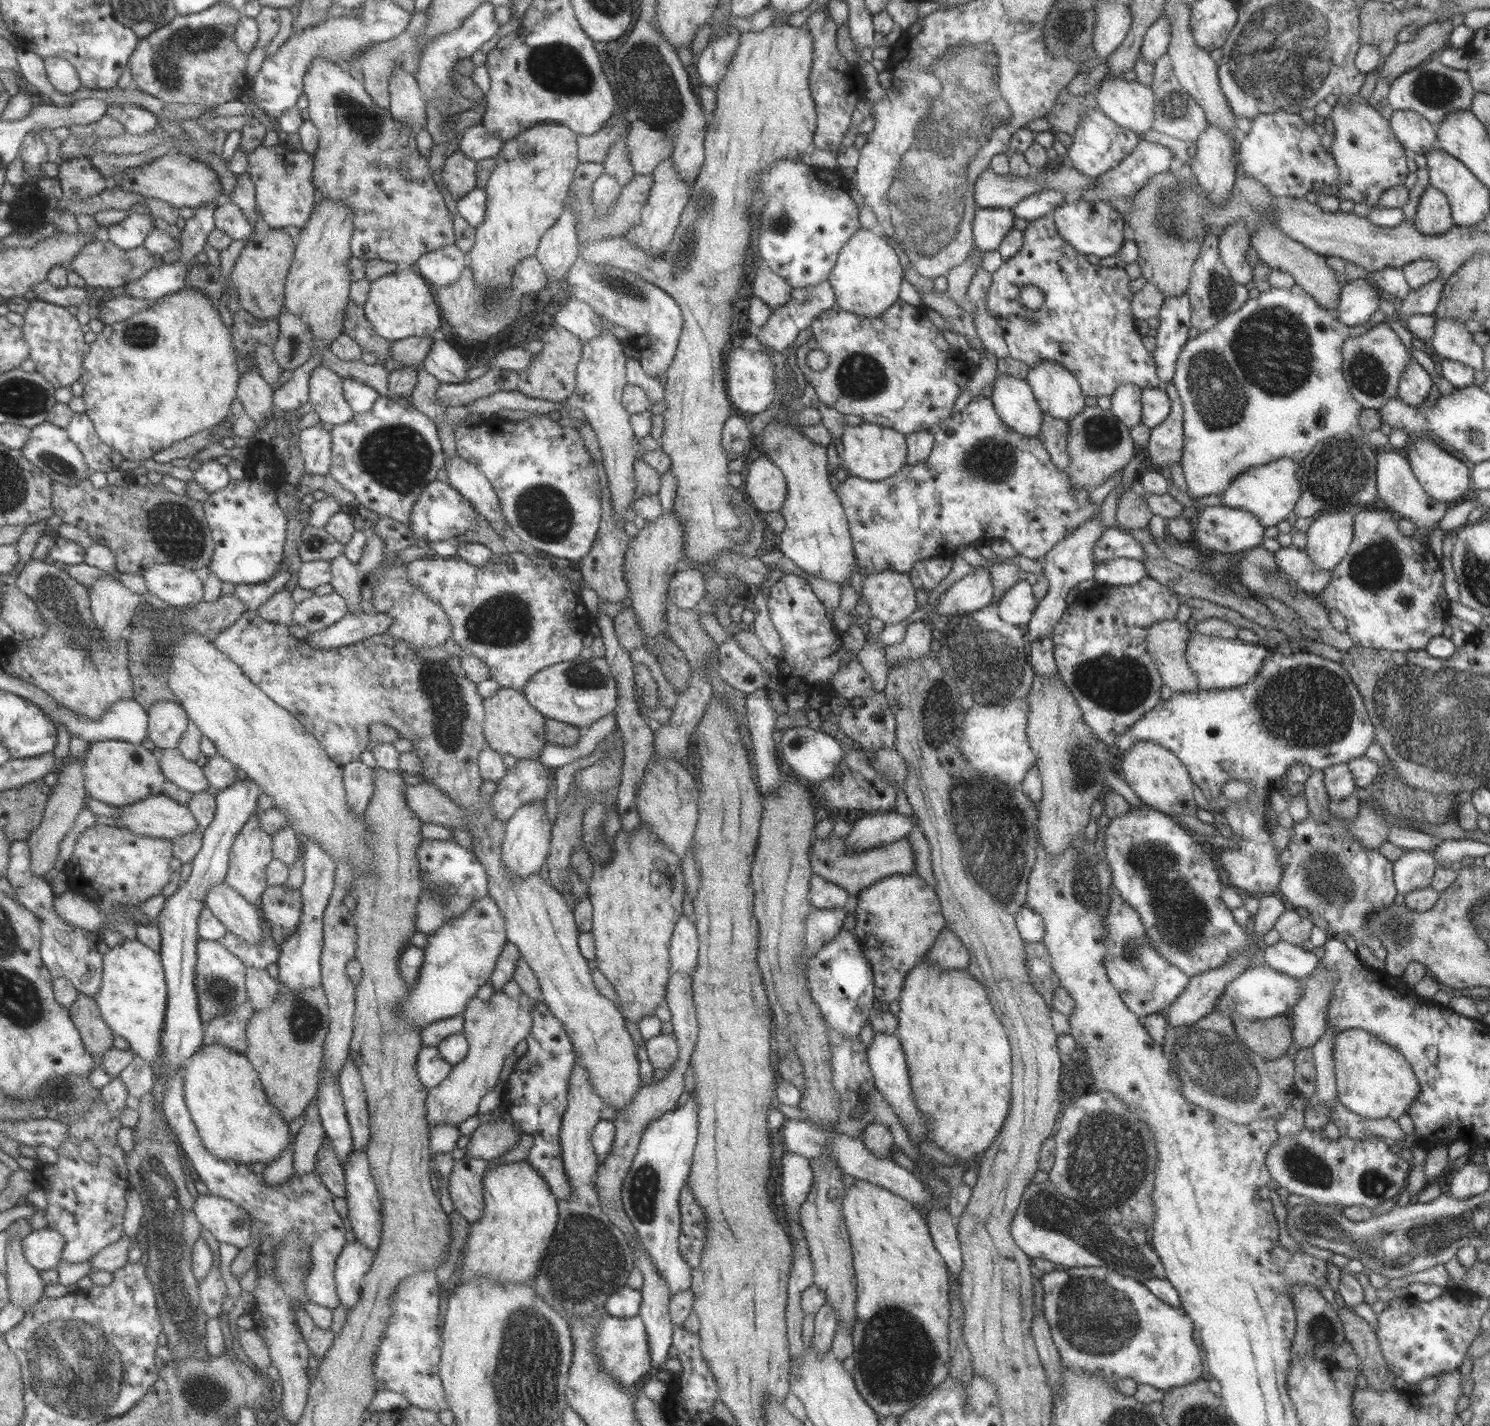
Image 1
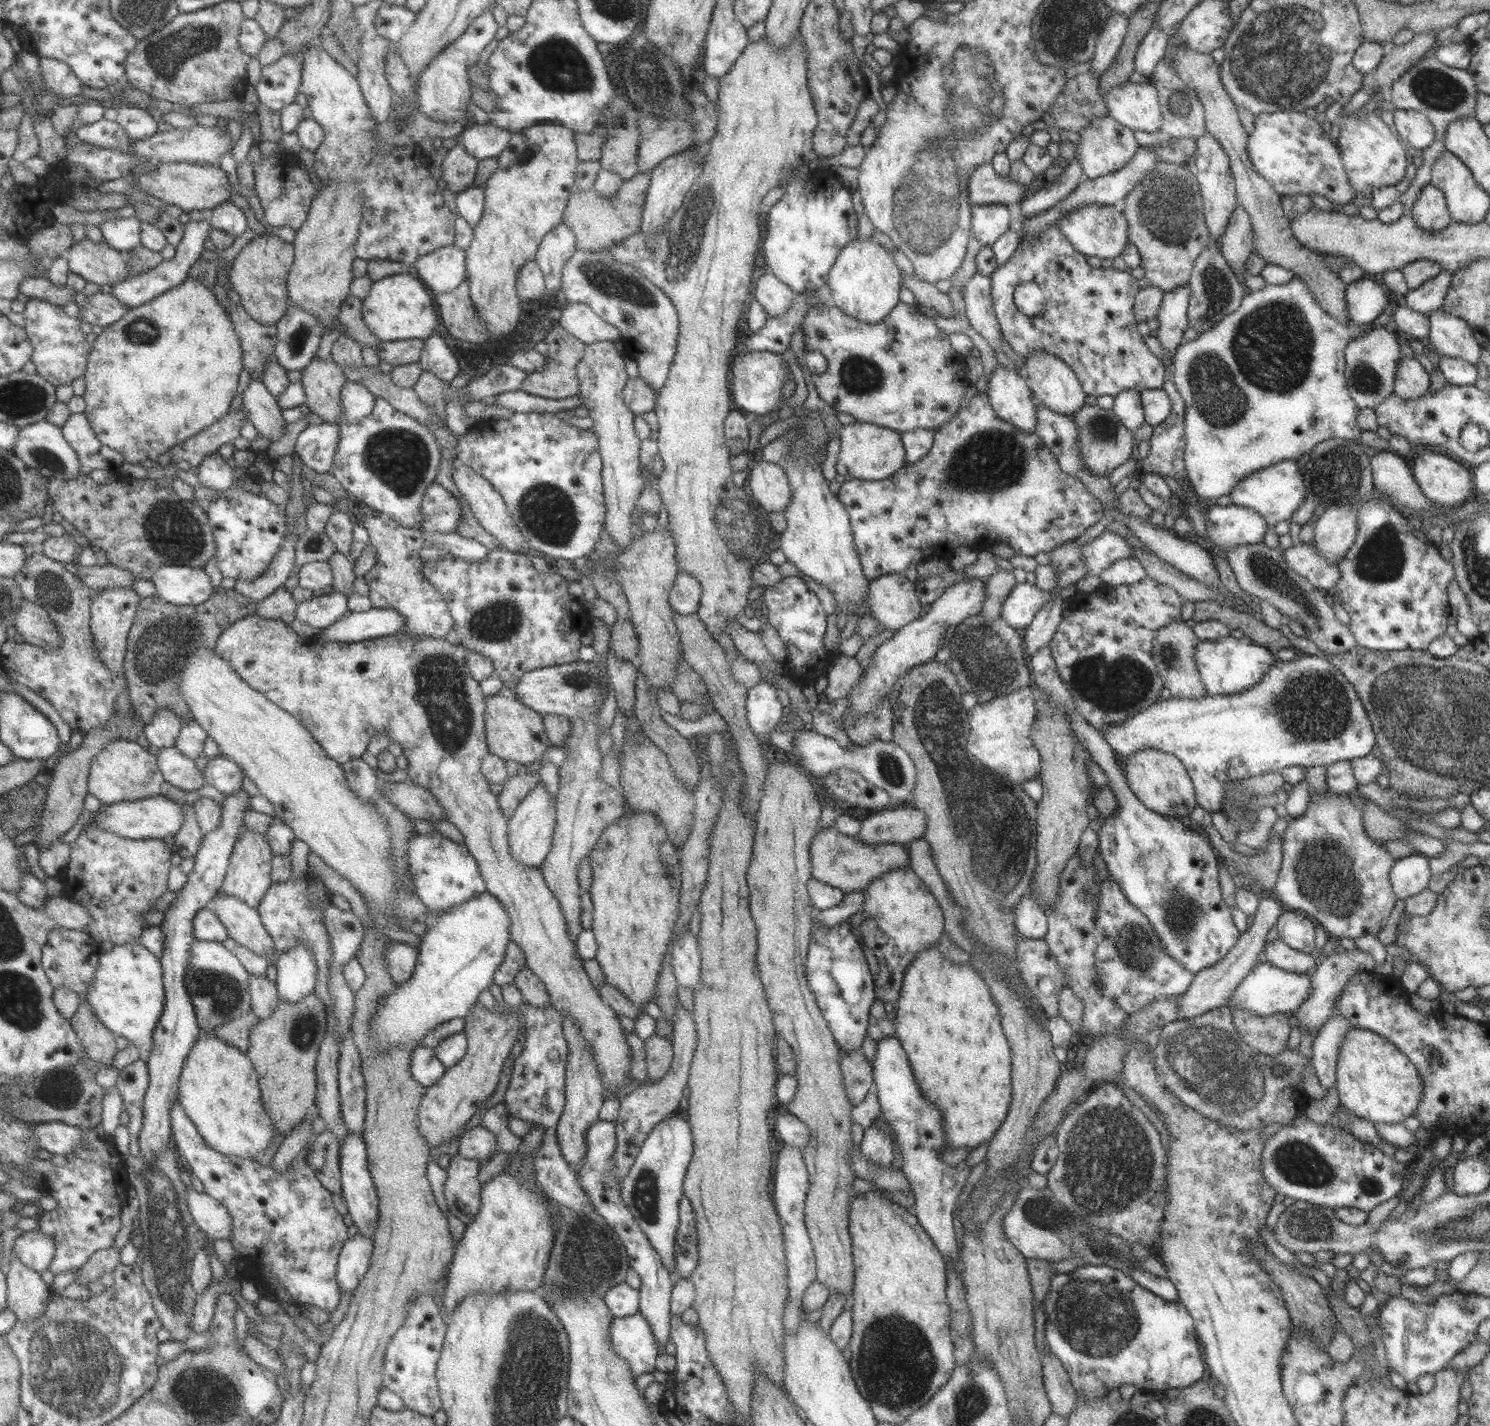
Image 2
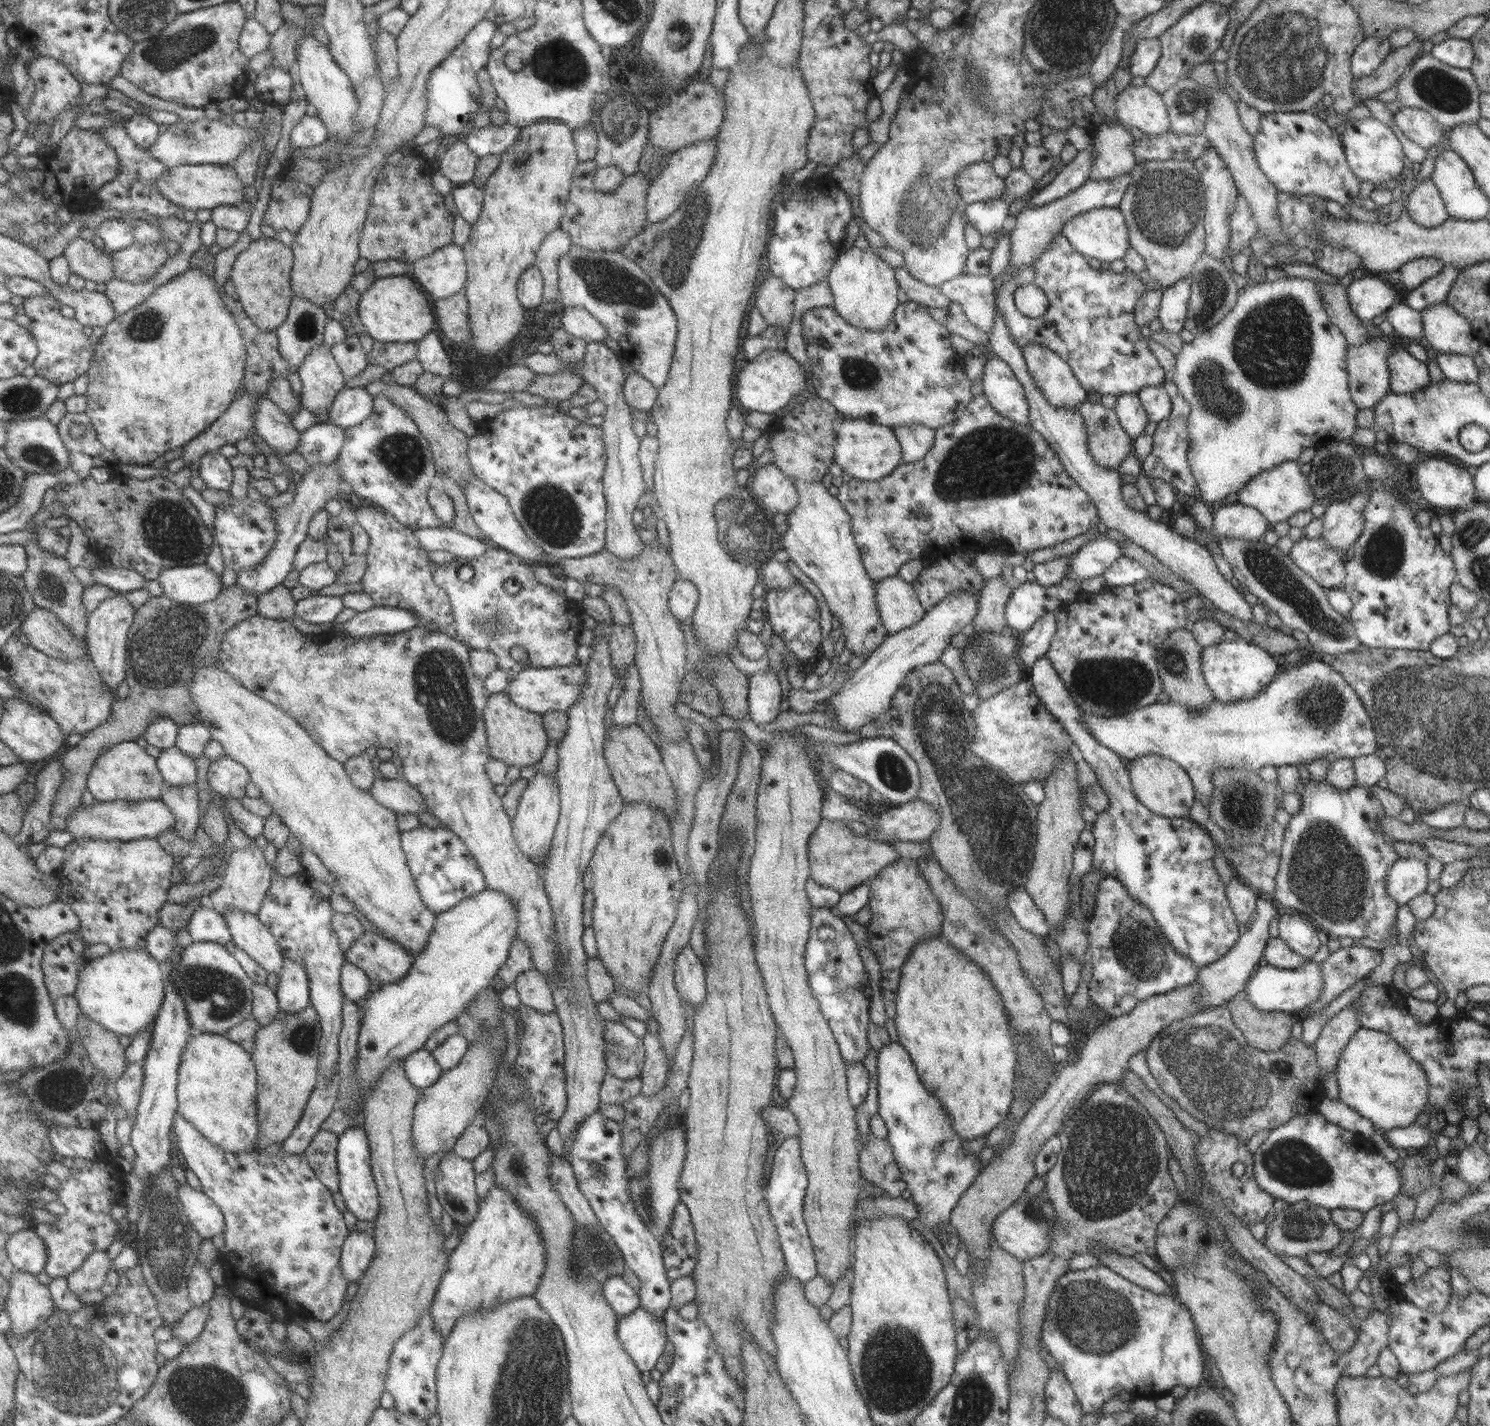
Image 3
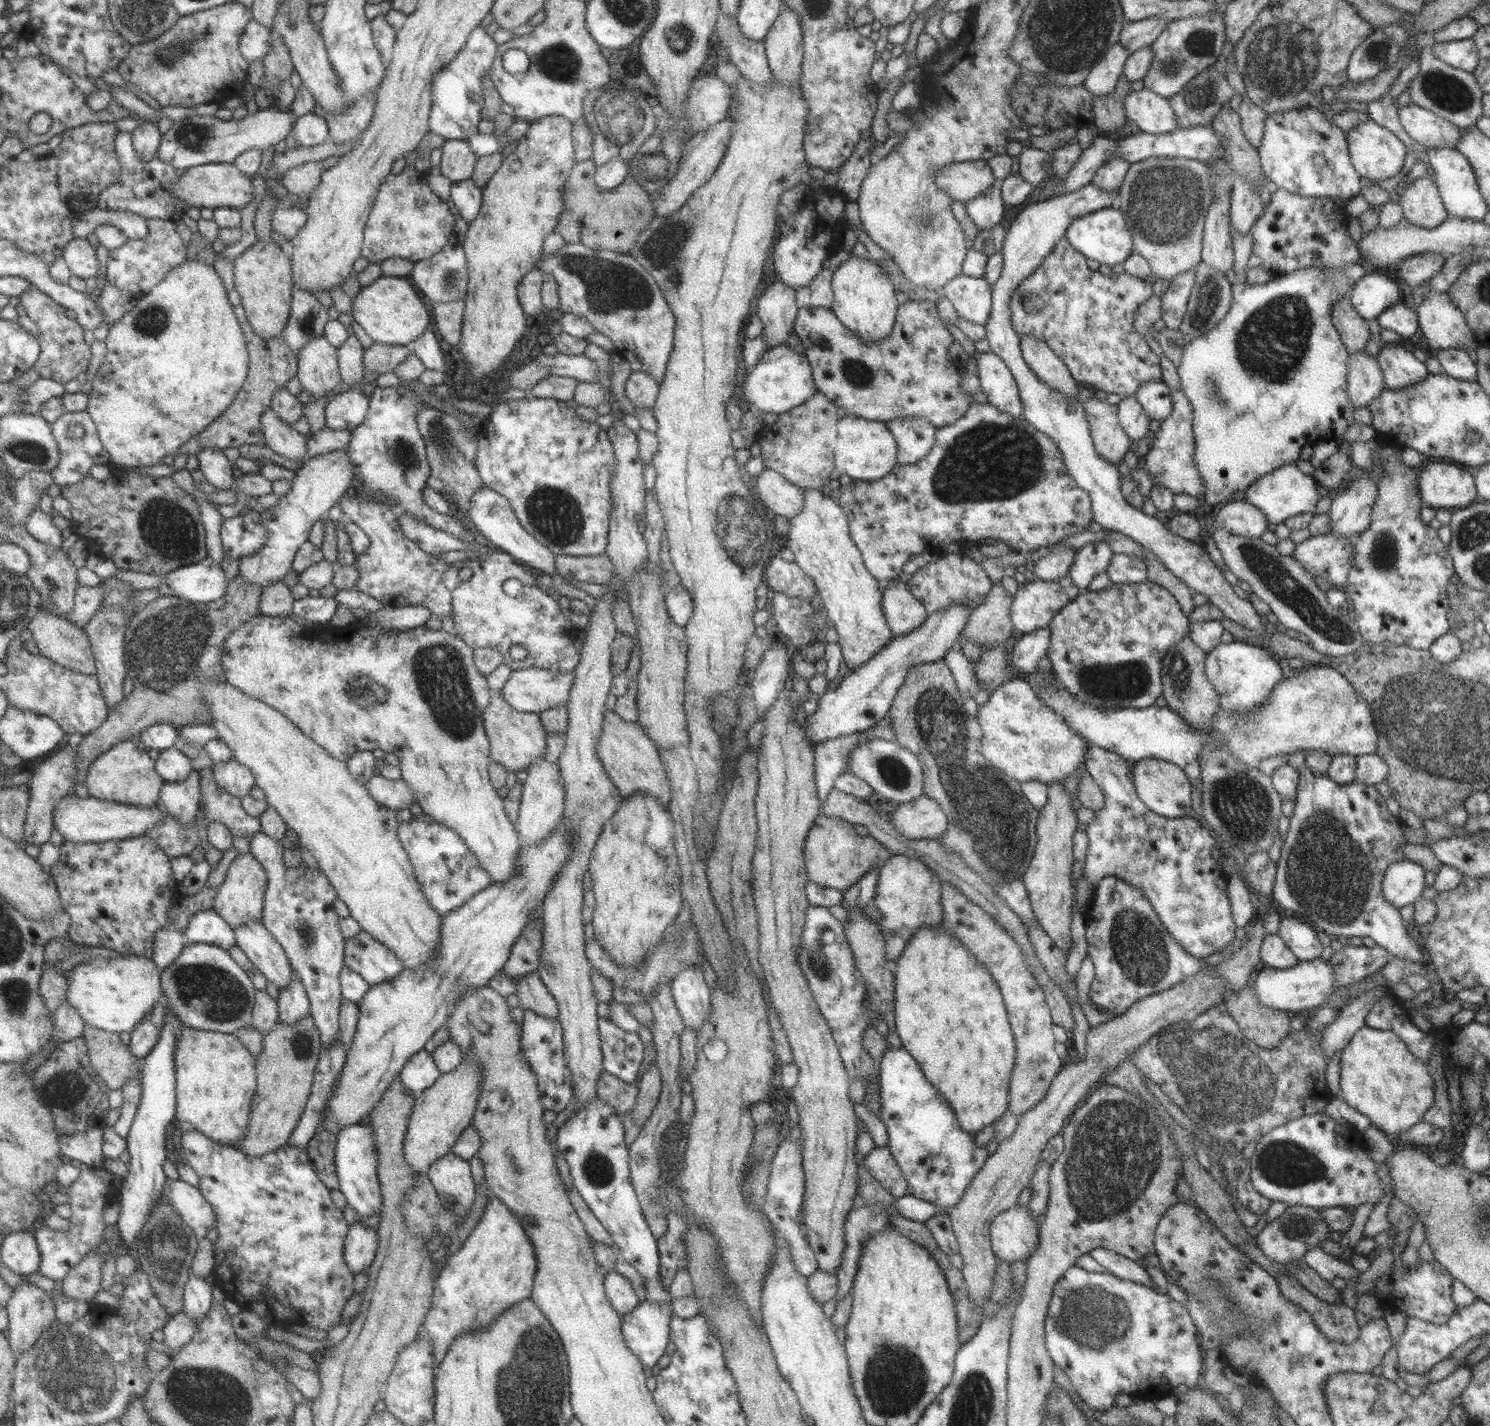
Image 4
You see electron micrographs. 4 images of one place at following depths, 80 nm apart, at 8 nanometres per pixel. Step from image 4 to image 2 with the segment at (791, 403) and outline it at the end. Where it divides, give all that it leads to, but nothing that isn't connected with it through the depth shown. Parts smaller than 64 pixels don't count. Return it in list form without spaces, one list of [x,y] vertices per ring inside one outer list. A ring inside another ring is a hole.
[[[736,350],[729,376],[733,378],[733,384],[730,385],[733,407],[745,412],[751,418],[757,415],[761,417],[775,410],[781,398],[781,387],[790,376],[790,371],[786,362],[779,359],[777,353]]]

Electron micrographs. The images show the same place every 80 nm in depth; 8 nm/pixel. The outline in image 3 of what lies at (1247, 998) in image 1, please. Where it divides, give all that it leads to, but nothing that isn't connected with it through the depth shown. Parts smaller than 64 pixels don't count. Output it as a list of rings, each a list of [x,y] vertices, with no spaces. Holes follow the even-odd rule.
[[[1307,961],[1304,965],[1287,970],[1271,965],[1257,966],[1248,978],[1243,991],[1247,993],[1249,1002],[1260,1011],[1279,1011],[1284,1013],[1302,1011],[1315,1002],[1322,991],[1322,974],[1320,963]]]

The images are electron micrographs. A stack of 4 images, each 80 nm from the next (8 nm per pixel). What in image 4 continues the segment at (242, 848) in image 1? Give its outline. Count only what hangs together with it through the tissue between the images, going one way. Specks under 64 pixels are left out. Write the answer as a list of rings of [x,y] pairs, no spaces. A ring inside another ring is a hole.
[[[250,853],[238,854],[228,866],[222,884],[217,888],[212,909],[232,928],[242,922],[260,922],[262,904],[267,888],[266,874],[263,867]]]

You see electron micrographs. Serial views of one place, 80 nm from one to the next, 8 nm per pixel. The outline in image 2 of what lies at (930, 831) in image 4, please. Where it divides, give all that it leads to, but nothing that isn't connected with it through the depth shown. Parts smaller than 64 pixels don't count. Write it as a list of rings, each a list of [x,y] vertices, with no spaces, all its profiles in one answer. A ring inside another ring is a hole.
[[[908,802],[894,810],[883,808],[860,821],[855,838],[869,844],[905,844],[924,836],[926,814]]]

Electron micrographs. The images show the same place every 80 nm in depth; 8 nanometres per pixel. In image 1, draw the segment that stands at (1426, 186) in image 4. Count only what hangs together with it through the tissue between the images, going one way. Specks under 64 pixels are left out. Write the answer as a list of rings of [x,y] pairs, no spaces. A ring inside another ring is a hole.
[[[1428,184],[1418,201],[1412,223],[1419,232],[1426,235],[1447,232],[1454,222],[1446,197]]]

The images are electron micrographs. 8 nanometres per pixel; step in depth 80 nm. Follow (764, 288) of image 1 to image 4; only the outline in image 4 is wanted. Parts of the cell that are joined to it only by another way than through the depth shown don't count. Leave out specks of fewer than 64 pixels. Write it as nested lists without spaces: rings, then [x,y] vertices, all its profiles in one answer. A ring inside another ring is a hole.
[[[778,280],[768,286],[757,299],[756,315],[762,324],[760,337],[767,349],[786,343],[792,334],[798,309],[794,294],[794,289]]]

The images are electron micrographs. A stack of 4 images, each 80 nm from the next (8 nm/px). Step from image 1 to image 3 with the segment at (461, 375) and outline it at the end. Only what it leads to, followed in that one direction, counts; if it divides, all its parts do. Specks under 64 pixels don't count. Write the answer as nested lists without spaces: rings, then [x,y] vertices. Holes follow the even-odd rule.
[[[433,330],[414,342],[416,344],[416,355],[414,356],[424,371],[436,376],[447,378],[450,374],[451,363]]]

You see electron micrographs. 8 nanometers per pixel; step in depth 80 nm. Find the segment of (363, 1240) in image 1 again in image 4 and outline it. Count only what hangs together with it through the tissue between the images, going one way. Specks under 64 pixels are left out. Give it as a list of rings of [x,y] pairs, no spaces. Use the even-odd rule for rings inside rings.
[[[355,1124],[341,1129],[336,1135],[334,1162],[339,1190],[346,1198],[346,1203],[357,1212],[360,1218],[379,1213],[382,1209],[381,1191],[377,1173],[377,1152],[373,1130],[369,1126]]]

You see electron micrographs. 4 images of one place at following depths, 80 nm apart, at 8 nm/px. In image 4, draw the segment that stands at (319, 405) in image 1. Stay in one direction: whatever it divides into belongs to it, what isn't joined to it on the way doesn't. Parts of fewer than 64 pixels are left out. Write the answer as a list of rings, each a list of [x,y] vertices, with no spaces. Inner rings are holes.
[[[323,336],[305,343],[297,357],[297,380],[310,392],[310,402],[341,382],[336,348]]]

